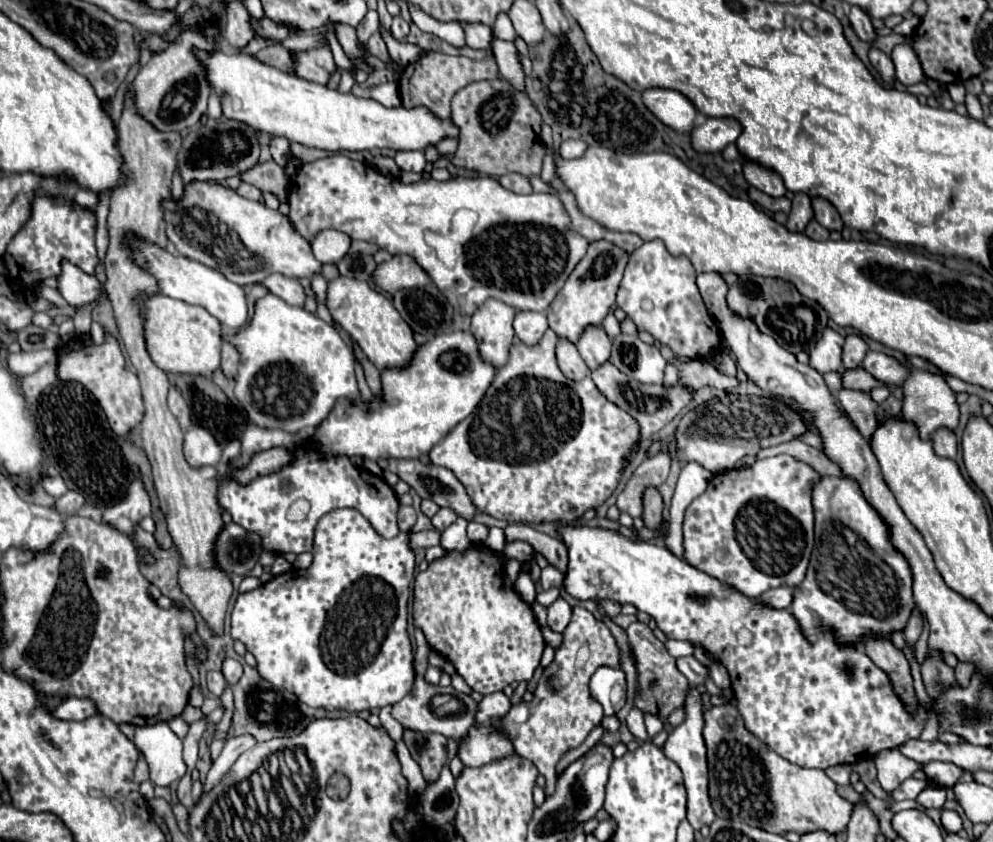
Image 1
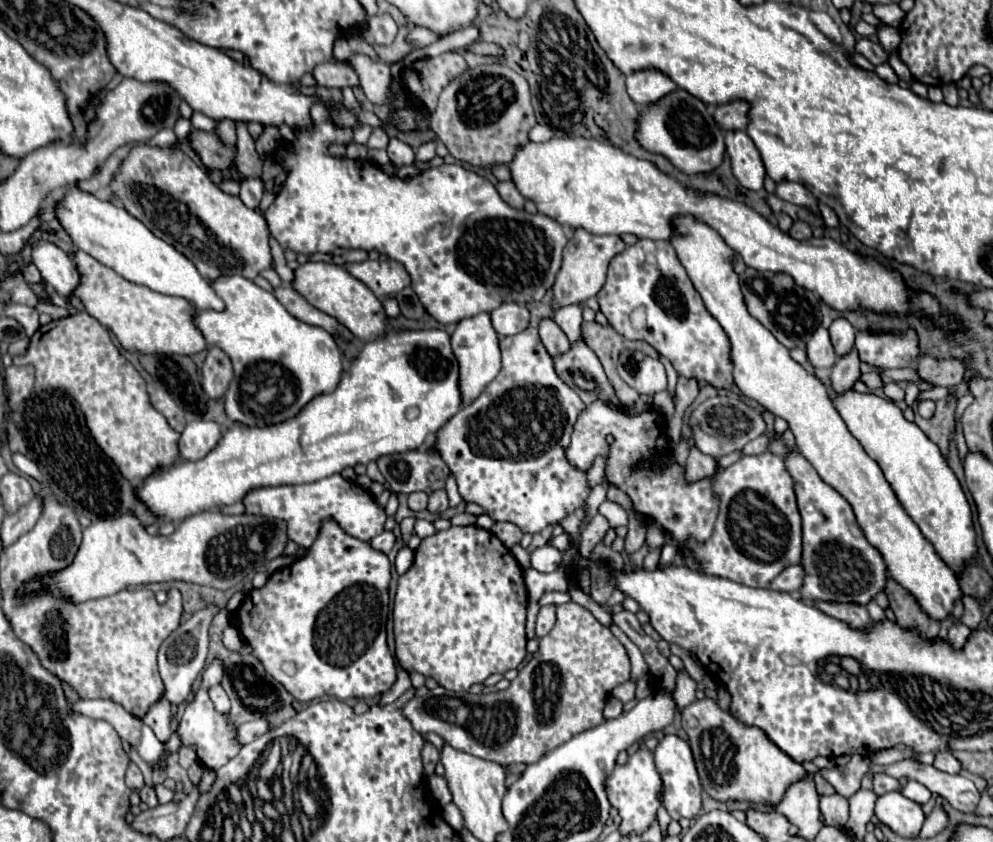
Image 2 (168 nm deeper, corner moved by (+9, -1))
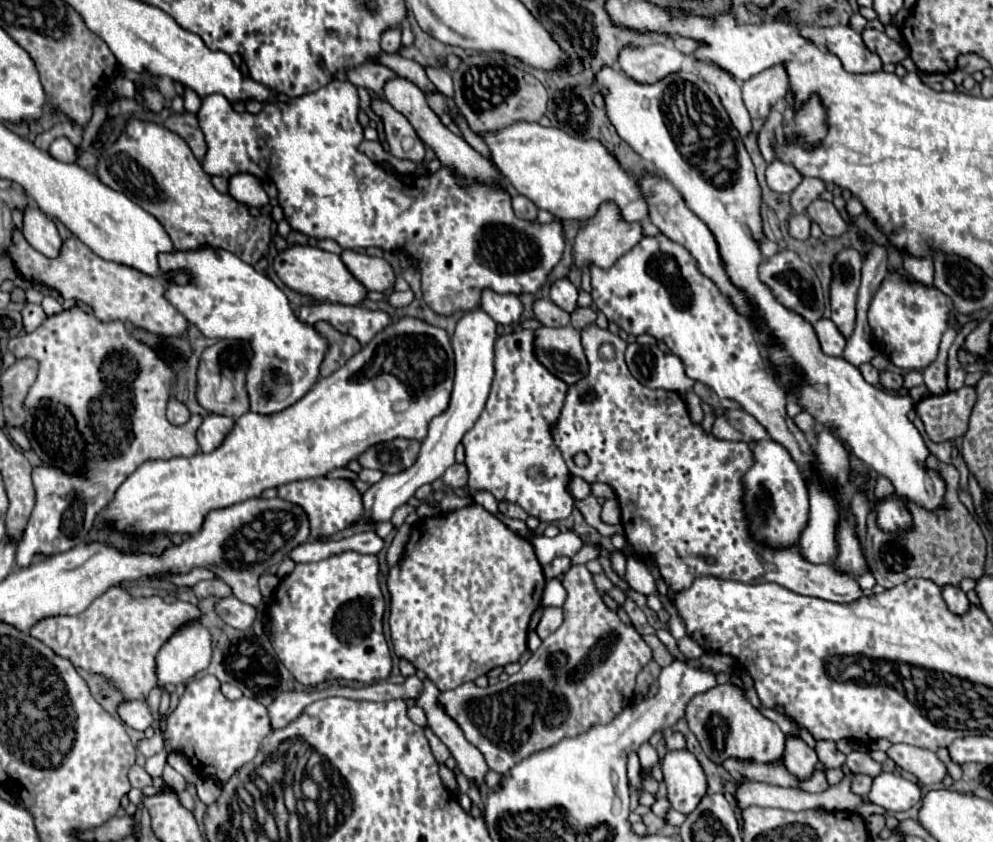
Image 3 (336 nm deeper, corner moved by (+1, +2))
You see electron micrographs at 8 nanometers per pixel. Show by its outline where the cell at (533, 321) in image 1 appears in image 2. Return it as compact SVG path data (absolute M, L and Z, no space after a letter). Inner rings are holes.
M504 302L498 308L490 310L488 314L494 330L500 336L512 336L516 332L522 332L524 328L528 328L530 322L530 312L526 310L526 306L516 302Z

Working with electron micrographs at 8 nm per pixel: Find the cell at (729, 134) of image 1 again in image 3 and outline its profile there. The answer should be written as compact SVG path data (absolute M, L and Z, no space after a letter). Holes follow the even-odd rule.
M774 65L742 83L742 99L752 119L766 119L770 109L788 93L788 77L782 65Z

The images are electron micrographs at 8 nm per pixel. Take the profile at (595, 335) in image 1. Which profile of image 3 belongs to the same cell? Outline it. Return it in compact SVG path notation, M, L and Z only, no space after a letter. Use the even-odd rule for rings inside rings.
M560 279L556 283L552 283L550 287L550 299L564 311L572 313L578 309L578 289L568 281L568 279Z

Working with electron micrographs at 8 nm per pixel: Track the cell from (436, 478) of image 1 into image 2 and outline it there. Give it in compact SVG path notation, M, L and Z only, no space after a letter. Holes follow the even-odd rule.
M420 448L402 452L402 454L380 456L376 460L376 464L378 464L378 470L382 472L382 476L386 478L386 482L390 484L392 492L396 492L396 494L412 494L412 492L420 492L420 490L426 490L430 494L436 488L442 488L446 484L446 476L450 472L440 456L428 454L426 450L420 450Z

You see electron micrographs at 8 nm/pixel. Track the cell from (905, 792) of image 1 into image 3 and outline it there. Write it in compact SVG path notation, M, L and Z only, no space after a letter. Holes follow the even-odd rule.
M852 751L848 755L846 765L850 767L852 773L864 773L870 777L878 777L882 773L882 765L878 761L874 761L868 753L860 753L860 751Z

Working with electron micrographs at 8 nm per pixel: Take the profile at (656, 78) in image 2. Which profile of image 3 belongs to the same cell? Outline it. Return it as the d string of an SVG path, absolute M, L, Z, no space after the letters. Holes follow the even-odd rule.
M660 43L648 45L644 49L622 49L618 63L624 73L628 73L628 77L646 85L668 77L668 73L695 69L692 56L680 53L672 45Z

